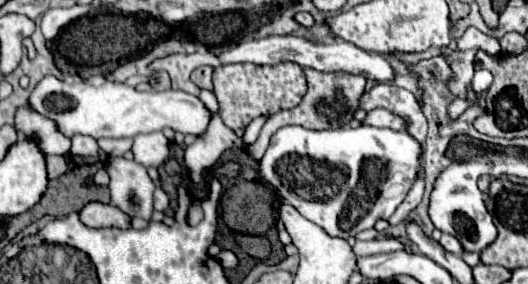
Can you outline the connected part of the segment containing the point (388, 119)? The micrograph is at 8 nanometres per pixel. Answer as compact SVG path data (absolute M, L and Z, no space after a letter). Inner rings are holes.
M374 109L374 111L368 111L366 113L366 119L362 121L364 125L376 125L376 127L388 127L388 129L394 129L394 131L400 131L406 127L406 121L392 115L390 111L386 109Z

